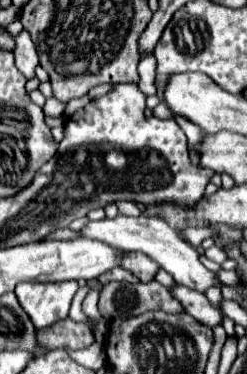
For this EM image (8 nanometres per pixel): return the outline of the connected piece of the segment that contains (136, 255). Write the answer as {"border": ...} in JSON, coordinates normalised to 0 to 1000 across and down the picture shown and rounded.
{"border":[[[506,674],[490,717],[547,733],[571,754],[603,754],[603,749],[628,743],[628,733],[644,722],[644,706],[628,706],[595,684],[579,684],[579,674]]]}

